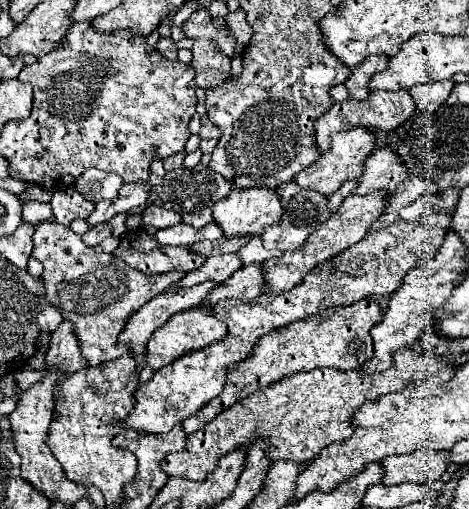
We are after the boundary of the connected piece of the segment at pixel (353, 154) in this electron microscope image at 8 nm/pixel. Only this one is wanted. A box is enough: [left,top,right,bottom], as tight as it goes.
[294,127,376,197]

